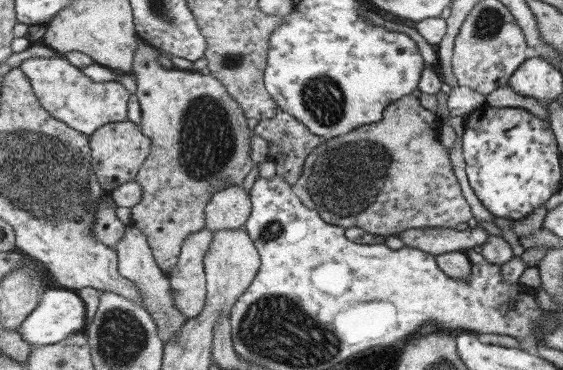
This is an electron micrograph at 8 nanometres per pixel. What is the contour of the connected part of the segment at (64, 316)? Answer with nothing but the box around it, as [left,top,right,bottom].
[18,288,84,346]

